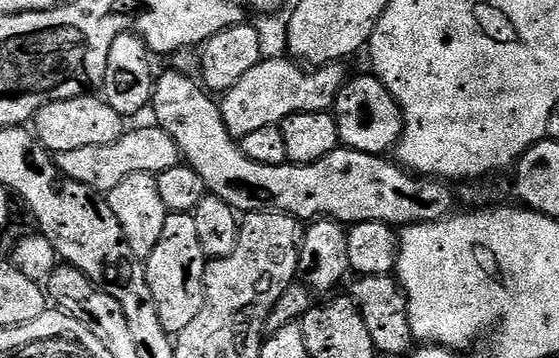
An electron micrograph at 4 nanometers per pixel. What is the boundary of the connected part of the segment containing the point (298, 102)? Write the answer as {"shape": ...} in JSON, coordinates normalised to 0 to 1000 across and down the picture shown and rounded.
{"shape":[[[470,159],[463,176],[451,182],[451,193],[444,193],[444,204],[436,204],[436,215],[429,215],[429,226],[422,226],[422,237],[415,237],[415,249],[395,268],[397,335],[422,394],[474,355],[496,355],[530,316],[572,316],[596,302],[623,218],[623,201],[612,190],[617,184],[601,173],[549,193],[538,173],[510,162]]]}

